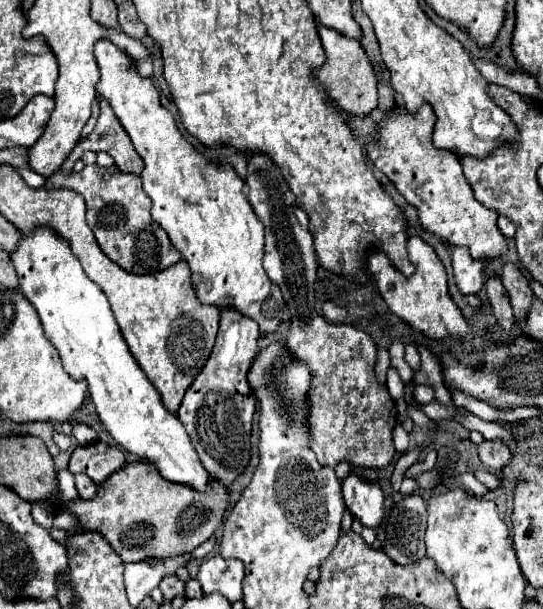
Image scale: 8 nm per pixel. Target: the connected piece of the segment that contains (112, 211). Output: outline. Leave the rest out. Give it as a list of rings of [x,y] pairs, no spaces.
[[[88,165],[80,173],[58,171],[54,179],[46,181],[46,189],[48,187],[66,187],[84,197],[88,207],[86,221],[94,231],[100,249],[122,269],[136,275],[146,275],[164,271],[180,261],[180,255],[174,251],[166,231],[150,217],[150,199],[142,189],[140,177],[130,173],[126,175],[116,165],[110,169]]]

